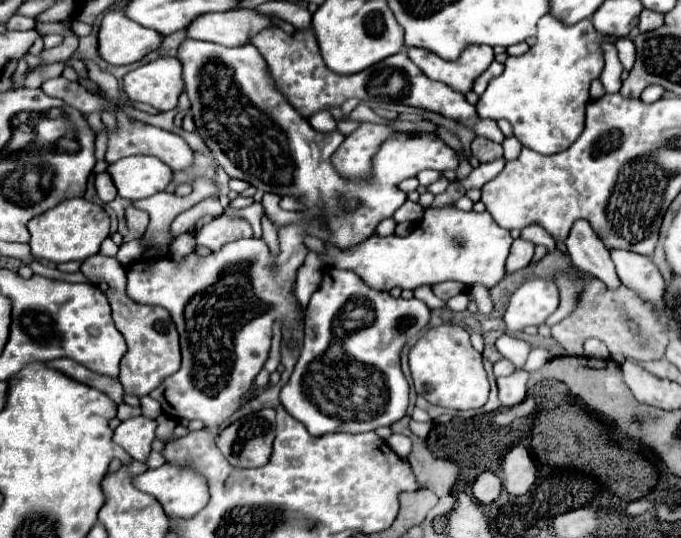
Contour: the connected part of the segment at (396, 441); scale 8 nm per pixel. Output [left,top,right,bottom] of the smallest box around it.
[386,433,412,457]

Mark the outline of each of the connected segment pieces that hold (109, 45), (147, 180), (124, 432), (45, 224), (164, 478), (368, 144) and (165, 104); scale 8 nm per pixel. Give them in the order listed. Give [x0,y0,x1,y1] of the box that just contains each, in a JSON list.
[[98,9,162,65],[106,155,172,199],[112,415,156,461],[28,199,110,263],[134,465,210,517],[332,123,394,179],[122,57,184,111]]

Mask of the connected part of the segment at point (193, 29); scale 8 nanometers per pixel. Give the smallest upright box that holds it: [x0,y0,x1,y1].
[188,9,276,47]

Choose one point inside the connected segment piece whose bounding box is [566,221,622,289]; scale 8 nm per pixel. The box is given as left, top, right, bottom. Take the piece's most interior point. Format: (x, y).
(587, 252)

